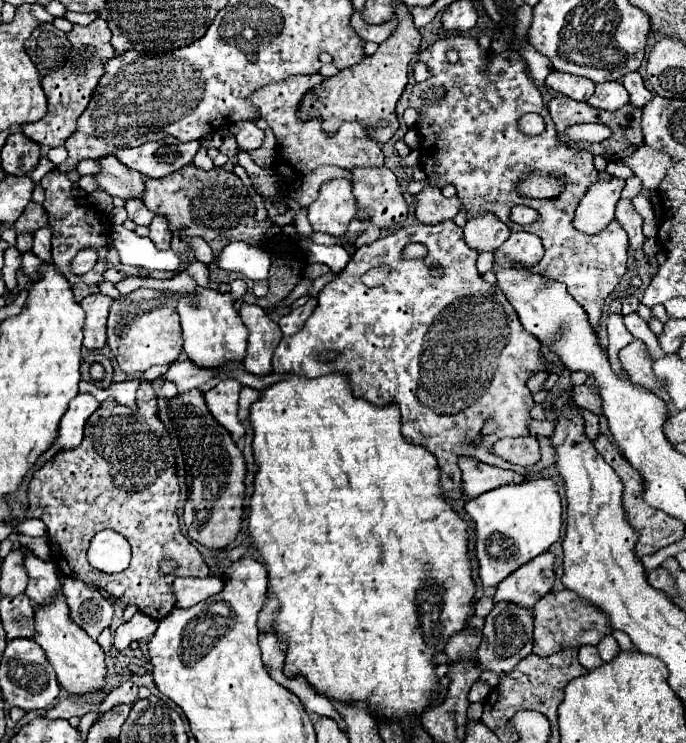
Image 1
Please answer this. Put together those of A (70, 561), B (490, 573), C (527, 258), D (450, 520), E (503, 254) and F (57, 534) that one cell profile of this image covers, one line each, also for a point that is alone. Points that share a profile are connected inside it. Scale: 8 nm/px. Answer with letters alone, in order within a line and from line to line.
A F
B
C E
D

